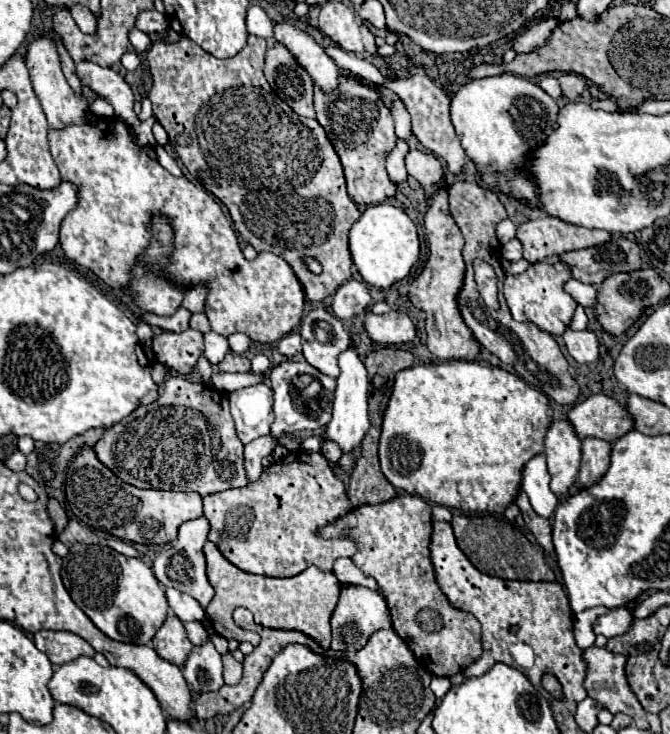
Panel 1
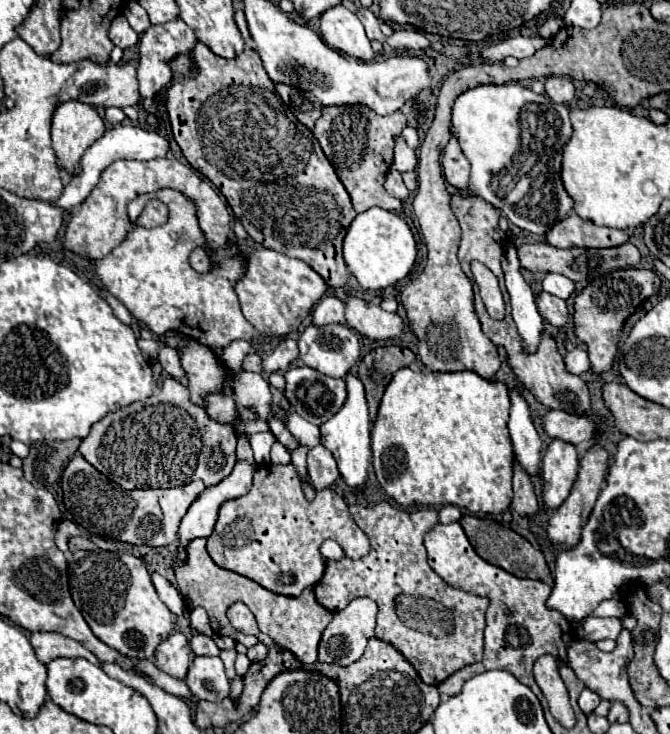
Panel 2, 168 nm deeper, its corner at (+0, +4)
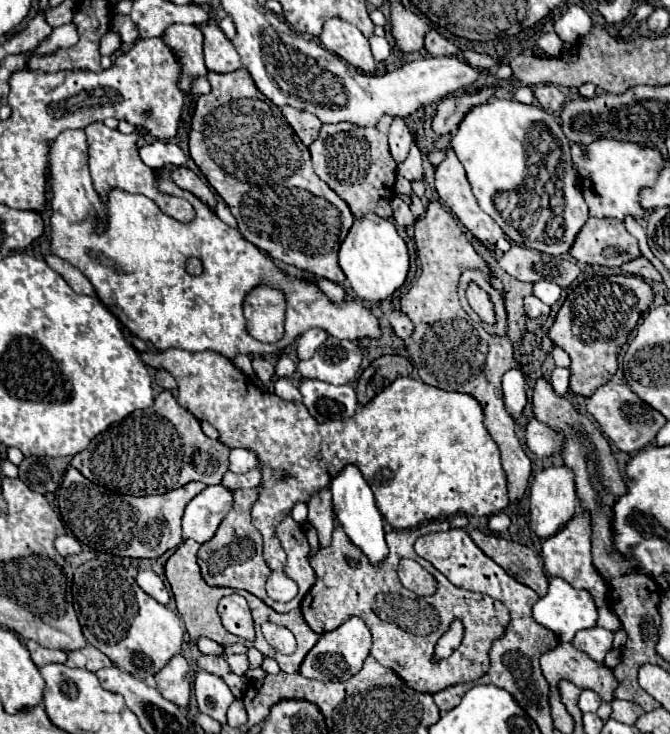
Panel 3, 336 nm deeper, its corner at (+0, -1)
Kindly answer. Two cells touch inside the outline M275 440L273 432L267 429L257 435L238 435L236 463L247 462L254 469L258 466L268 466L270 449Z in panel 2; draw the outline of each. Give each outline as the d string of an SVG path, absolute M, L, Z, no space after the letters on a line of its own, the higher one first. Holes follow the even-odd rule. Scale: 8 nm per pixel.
M265 429L257 435L248 435L247 441L254 454L254 462L258 466L268 466L270 463L270 449L276 437L273 432Z
M238 435L238 443L236 446L236 463L247 462L254 469L258 468L258 464L254 462L254 454L252 453L249 441L247 441L248 435Z

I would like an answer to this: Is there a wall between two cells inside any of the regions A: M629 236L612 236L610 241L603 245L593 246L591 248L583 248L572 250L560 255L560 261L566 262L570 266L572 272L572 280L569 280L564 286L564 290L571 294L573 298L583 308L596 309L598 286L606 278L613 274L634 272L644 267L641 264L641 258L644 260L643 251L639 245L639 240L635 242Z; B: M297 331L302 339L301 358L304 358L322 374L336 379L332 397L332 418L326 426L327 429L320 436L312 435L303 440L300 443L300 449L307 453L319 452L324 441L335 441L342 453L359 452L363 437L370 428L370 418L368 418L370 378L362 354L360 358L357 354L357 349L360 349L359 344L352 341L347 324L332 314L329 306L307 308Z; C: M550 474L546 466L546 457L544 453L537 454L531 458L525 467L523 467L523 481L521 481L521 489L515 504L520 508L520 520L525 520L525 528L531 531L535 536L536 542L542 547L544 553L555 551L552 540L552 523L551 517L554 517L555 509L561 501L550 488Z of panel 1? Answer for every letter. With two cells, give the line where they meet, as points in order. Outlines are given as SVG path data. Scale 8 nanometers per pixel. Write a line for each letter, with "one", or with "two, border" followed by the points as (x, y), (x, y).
A: two, border (572, 279), (578, 279), (597, 287)
B: two, border (351, 340), (349, 345), (337, 357), (339, 372), (336, 379)
C: two, border (522, 488), (528, 497), (532, 509), (537, 514), (549, 519)

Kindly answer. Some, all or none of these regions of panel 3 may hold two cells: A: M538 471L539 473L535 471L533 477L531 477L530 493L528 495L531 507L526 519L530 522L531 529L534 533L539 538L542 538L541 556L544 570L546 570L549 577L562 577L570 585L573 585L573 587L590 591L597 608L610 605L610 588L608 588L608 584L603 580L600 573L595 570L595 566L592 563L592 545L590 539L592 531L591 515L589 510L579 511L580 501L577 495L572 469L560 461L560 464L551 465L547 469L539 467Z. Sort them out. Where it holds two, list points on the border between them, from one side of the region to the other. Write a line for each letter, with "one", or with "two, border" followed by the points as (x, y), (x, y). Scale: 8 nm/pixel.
A: two, border (578, 511), (551, 536), (542, 538)

